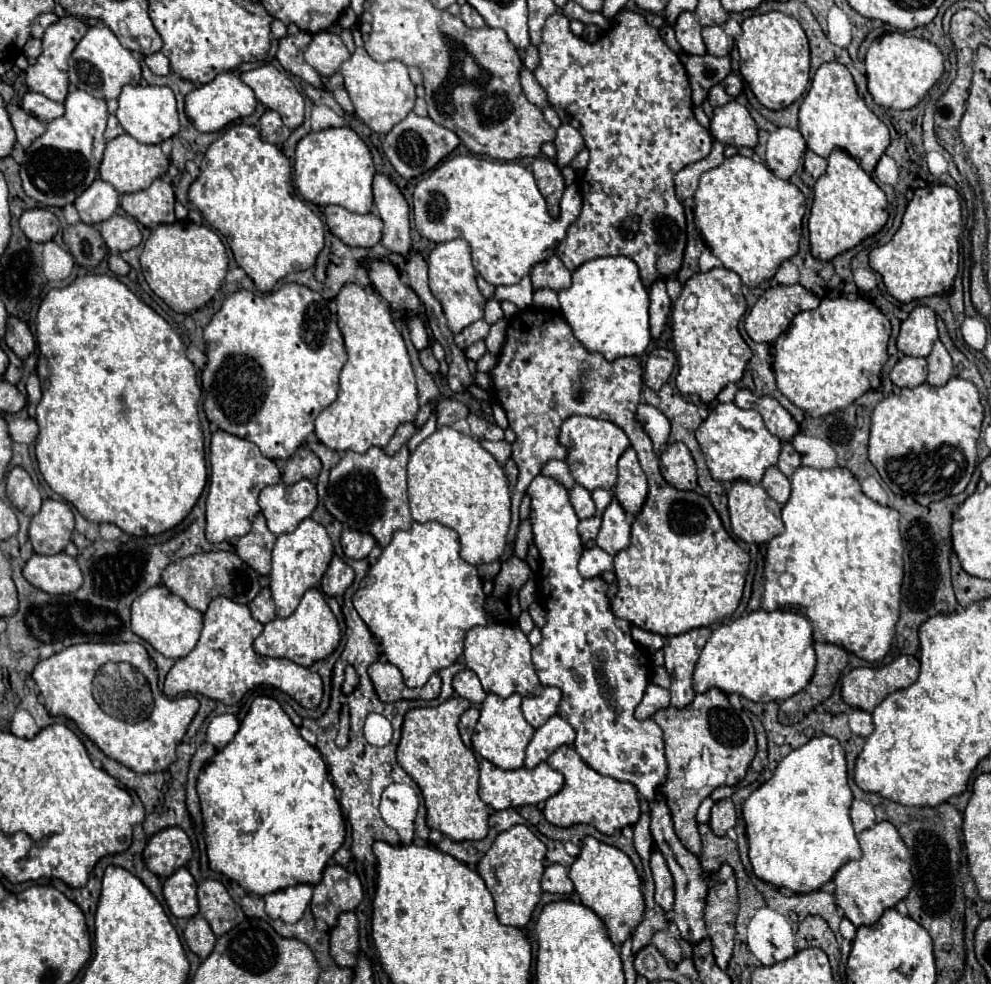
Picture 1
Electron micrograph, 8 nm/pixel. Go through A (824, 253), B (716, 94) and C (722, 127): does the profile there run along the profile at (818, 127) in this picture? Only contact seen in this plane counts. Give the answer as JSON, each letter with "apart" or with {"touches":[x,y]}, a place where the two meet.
{"A":{"touches":[852,156]},"B":"apart","C":"apart"}

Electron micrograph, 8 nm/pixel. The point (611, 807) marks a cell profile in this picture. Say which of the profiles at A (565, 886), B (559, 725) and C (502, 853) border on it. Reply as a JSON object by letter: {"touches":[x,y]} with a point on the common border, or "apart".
{"A":"apart","B":{"touches":[557,748]},"C":"apart"}

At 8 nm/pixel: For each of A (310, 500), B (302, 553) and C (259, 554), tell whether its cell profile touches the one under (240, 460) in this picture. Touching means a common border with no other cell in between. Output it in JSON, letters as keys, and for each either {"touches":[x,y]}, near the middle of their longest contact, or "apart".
{"A":{"touches":[259,494]},"B":"apart","C":{"touches":[250,528]}}

